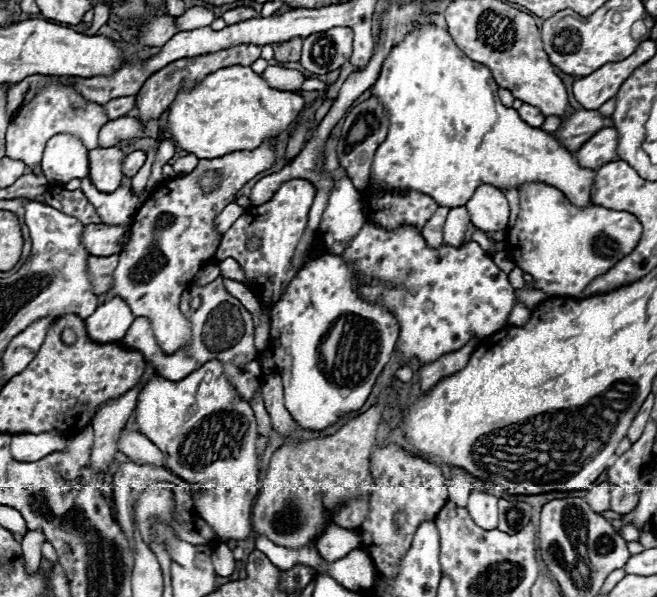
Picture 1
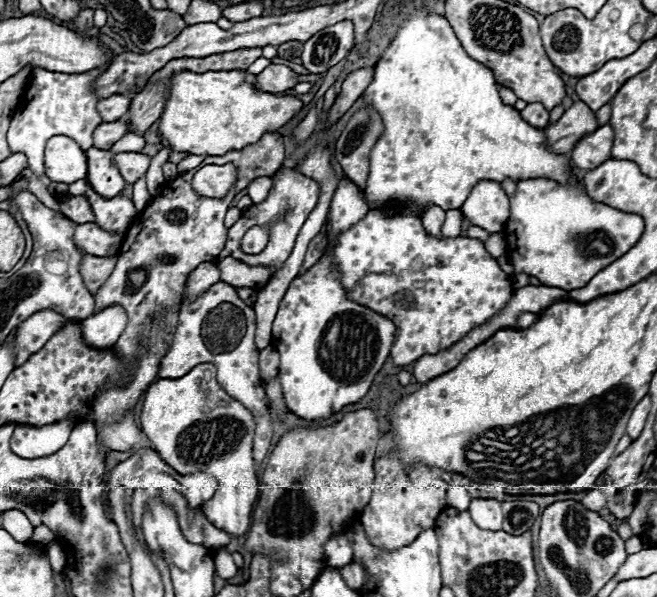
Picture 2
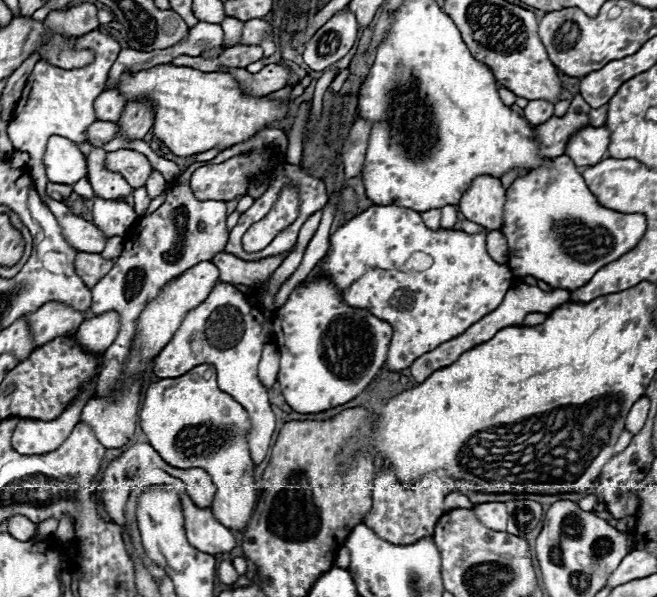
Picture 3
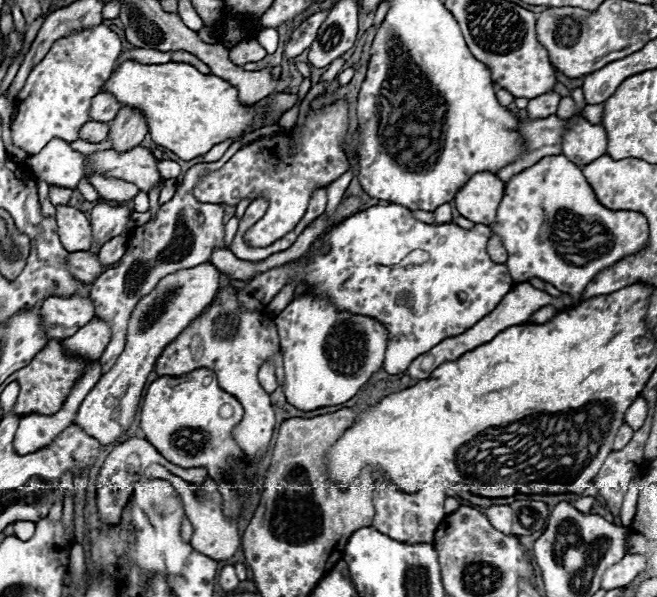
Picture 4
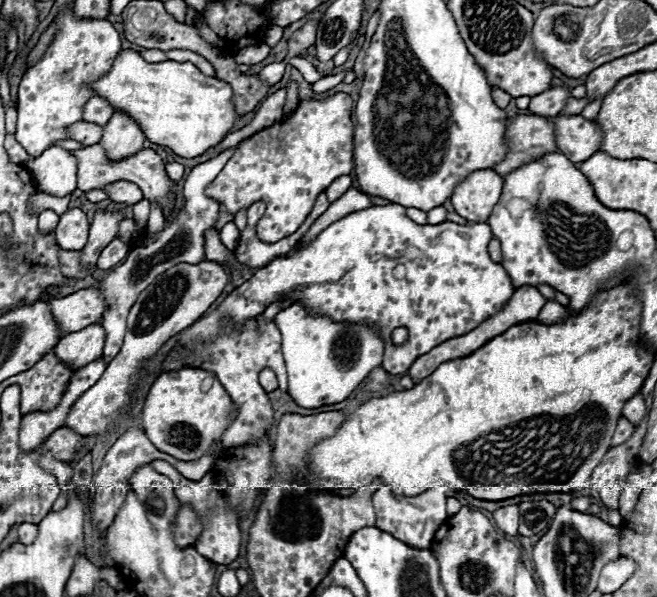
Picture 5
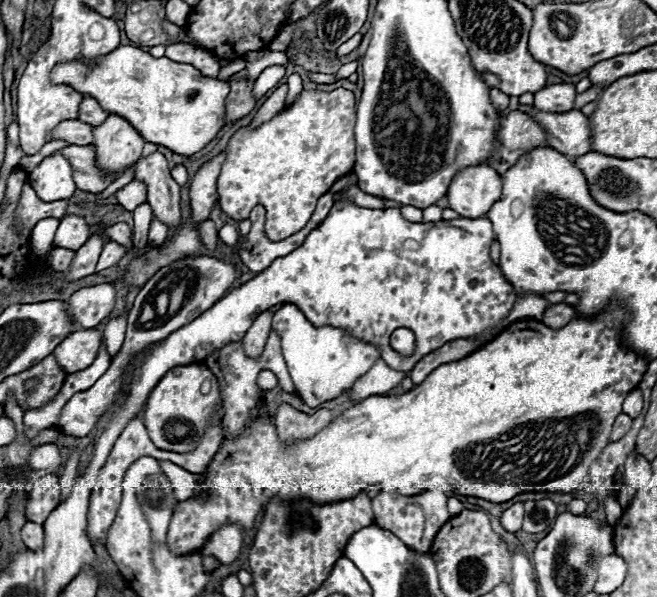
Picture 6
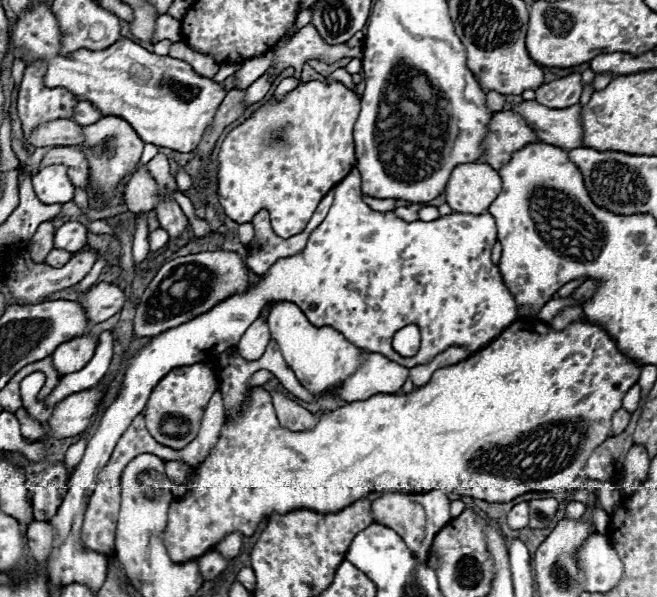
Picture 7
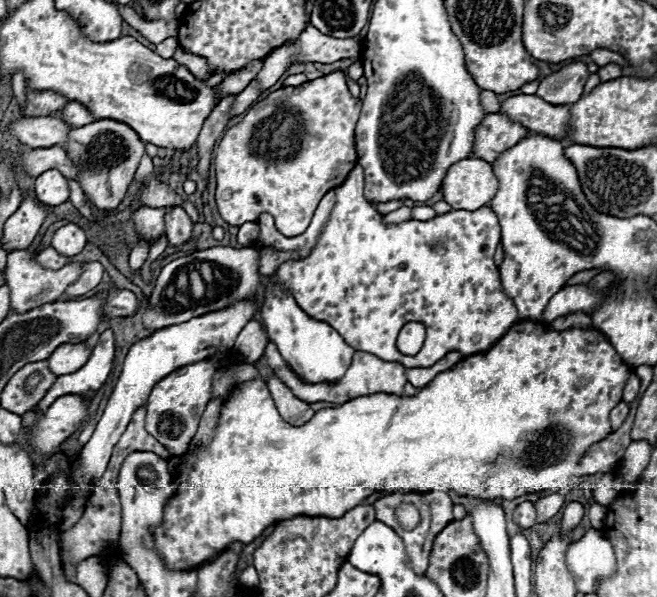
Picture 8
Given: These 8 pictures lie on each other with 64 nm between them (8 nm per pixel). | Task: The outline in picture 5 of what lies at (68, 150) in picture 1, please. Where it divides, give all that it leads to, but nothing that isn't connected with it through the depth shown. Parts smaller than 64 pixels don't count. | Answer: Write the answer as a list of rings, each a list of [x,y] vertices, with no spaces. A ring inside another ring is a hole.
[[[50,146],[34,160],[26,162],[26,168],[32,172],[38,192],[66,196],[76,190],[78,162],[72,152],[62,146]]]

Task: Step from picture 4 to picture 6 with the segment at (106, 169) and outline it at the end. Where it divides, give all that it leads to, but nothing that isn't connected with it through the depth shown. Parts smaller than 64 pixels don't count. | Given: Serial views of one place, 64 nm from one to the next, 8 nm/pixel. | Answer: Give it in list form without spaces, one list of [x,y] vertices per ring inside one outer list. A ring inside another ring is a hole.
[[[72,144],[58,152],[62,152],[70,160],[70,164],[74,168],[74,182],[84,192],[94,192],[94,194],[102,192],[108,184],[112,184],[126,170],[130,170],[130,168],[124,168],[118,174],[104,174],[96,164],[96,148],[94,146],[74,146]],[[152,152],[146,158],[140,158],[132,164],[134,168],[134,180],[140,180],[146,184],[146,196],[148,204],[152,206],[154,214],[170,228],[178,228],[182,222],[180,214],[180,186],[172,180],[168,162],[164,154]]]

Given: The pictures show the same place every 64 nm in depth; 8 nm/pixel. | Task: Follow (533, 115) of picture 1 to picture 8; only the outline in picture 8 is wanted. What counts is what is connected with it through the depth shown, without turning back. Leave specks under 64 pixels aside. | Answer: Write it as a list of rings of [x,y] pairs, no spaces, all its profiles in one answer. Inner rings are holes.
[[[580,60],[564,64],[562,70],[546,76],[540,80],[538,86],[538,96],[554,106],[566,106],[574,104],[582,96],[582,86],[588,80],[588,70],[586,64]]]

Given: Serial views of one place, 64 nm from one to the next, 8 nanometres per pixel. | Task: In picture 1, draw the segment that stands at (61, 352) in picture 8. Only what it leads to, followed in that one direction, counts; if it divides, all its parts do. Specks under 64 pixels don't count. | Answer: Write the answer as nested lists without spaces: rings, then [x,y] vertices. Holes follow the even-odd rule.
[[[116,296],[100,304],[96,312],[88,316],[84,322],[86,322],[88,336],[94,342],[106,344],[106,342],[120,342],[126,336],[132,320],[134,314],[130,312],[130,306]]]

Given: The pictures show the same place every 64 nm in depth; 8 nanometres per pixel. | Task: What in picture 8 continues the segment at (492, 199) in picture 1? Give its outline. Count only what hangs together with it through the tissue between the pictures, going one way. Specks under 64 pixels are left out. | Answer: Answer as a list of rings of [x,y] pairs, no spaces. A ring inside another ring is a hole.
[[[466,158],[448,168],[442,182],[444,200],[454,210],[478,210],[486,206],[498,192],[498,178],[488,162]]]

